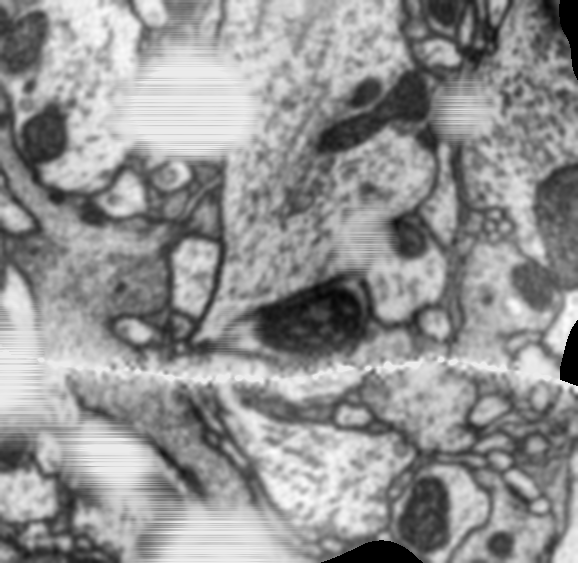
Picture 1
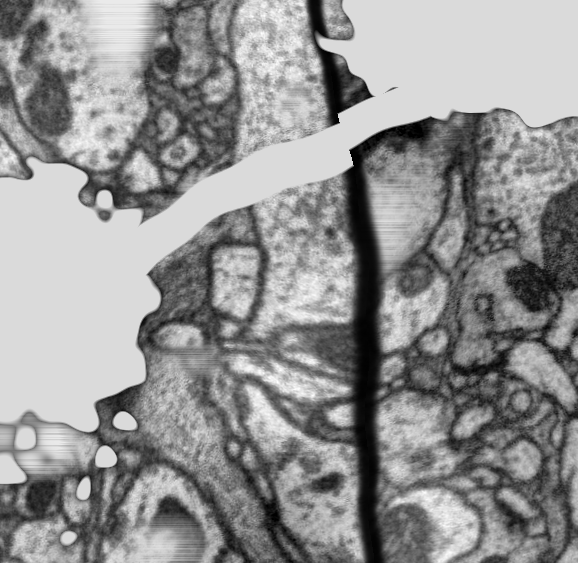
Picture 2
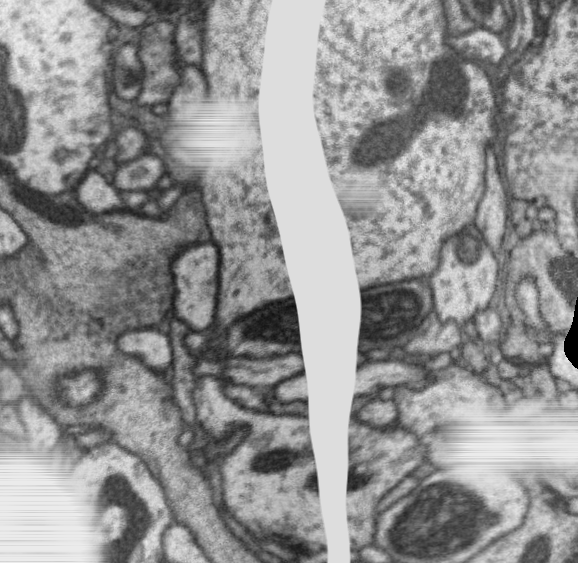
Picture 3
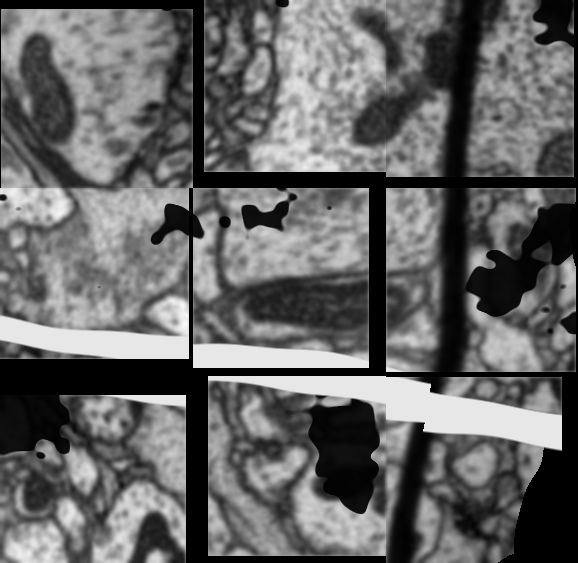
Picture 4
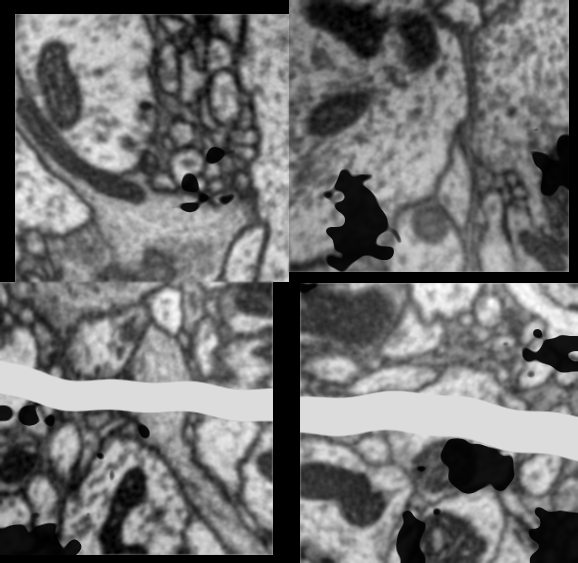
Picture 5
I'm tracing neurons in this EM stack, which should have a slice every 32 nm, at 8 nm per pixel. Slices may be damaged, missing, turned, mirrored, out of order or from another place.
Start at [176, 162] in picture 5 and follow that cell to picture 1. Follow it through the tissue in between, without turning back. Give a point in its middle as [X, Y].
[177, 175]

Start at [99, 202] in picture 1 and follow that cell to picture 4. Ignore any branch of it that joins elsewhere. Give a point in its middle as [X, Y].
[140, 183]

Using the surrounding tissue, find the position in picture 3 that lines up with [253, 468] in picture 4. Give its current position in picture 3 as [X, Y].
[196, 447]

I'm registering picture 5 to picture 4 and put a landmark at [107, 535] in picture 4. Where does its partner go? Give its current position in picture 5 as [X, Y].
[80, 507]

